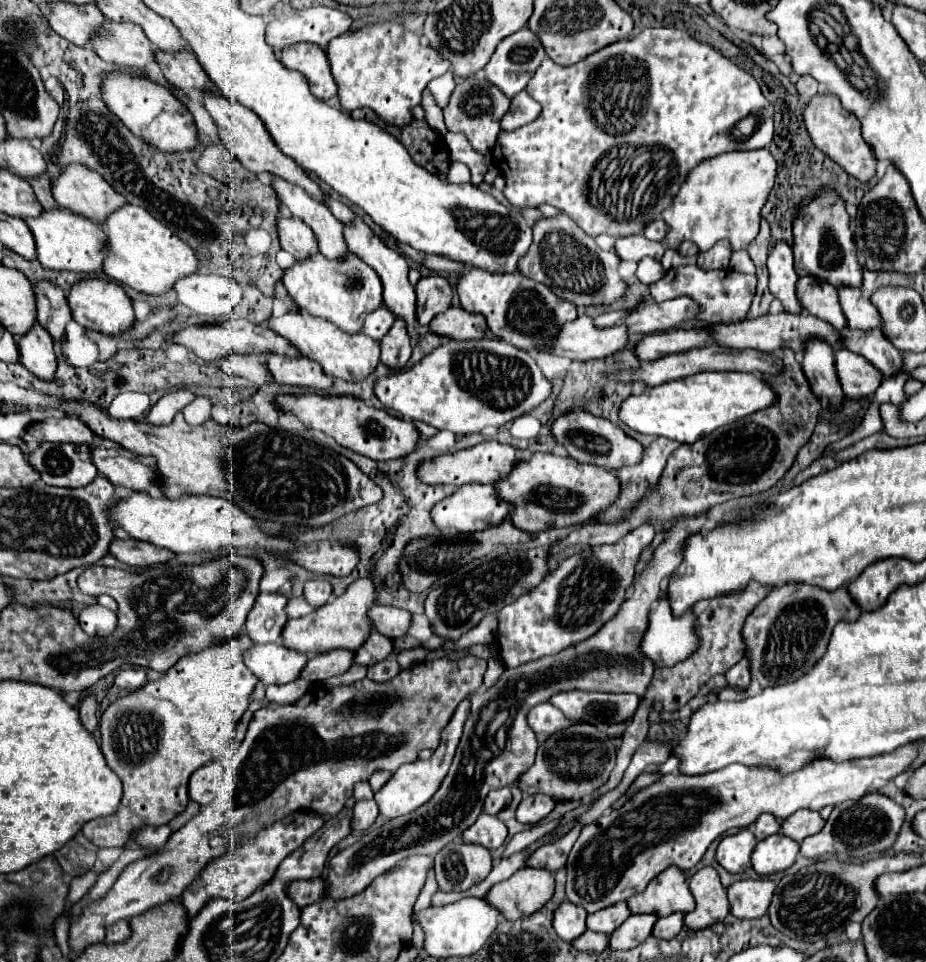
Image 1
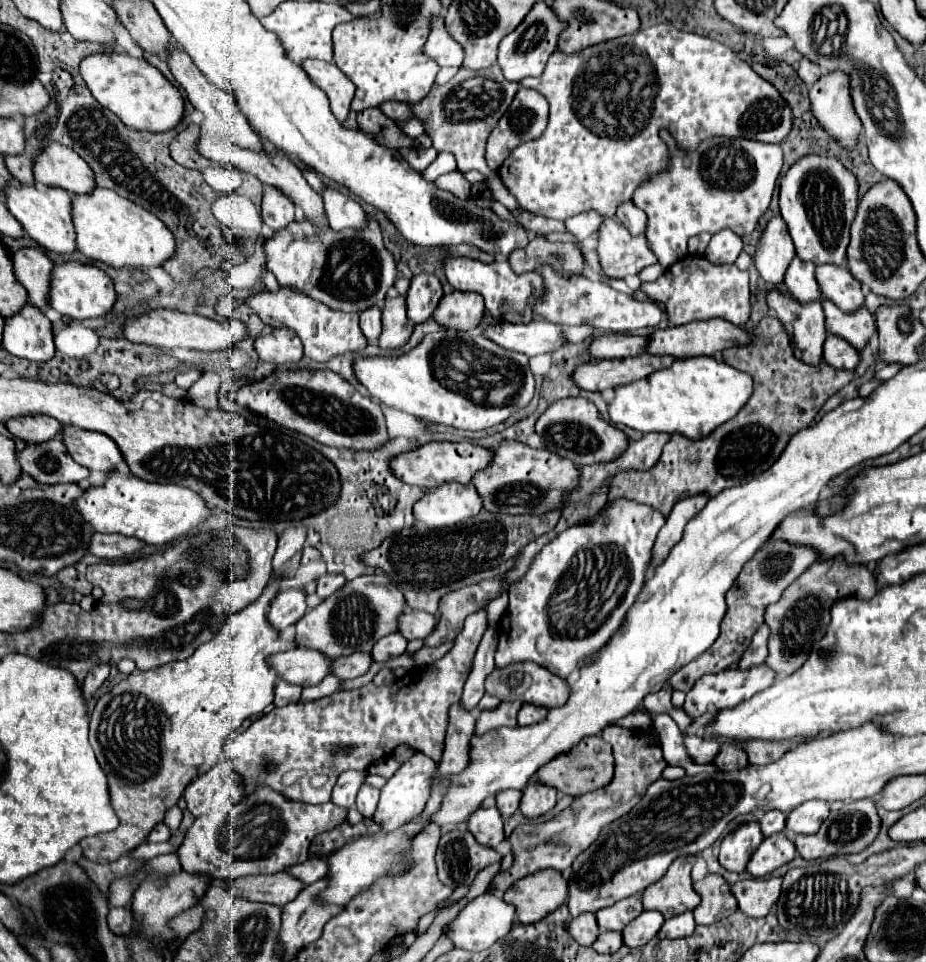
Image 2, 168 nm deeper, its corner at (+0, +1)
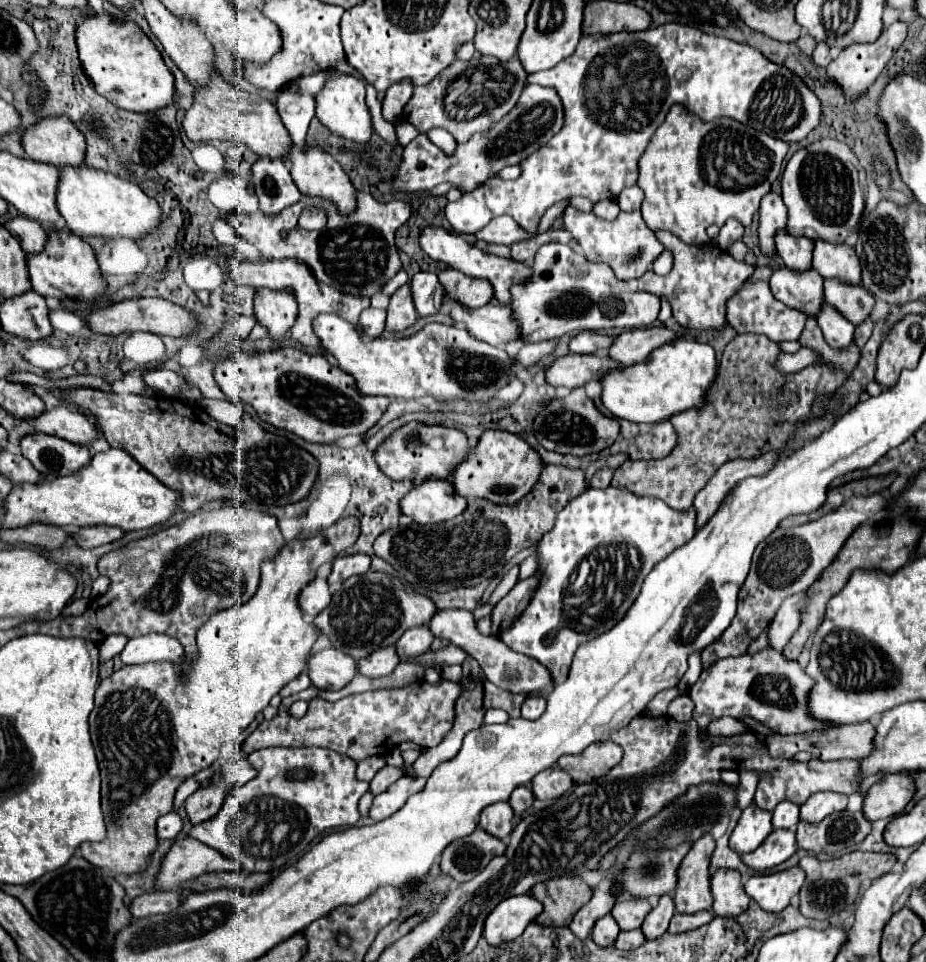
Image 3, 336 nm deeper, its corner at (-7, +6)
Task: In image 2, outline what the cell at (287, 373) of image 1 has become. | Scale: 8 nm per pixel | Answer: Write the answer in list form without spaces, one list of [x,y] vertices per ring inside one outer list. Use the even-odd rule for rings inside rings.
[[[273,329],[269,337],[255,339],[257,355],[273,365],[299,363],[303,357],[303,345],[291,329]]]

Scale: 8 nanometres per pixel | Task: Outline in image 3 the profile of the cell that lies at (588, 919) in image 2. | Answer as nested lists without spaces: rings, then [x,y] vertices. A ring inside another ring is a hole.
[[[606,914],[606,918],[600,918],[596,924],[594,924],[594,930],[592,930],[592,940],[598,944],[598,946],[612,946],[616,942],[616,936],[620,934],[620,928],[616,924],[616,920]]]

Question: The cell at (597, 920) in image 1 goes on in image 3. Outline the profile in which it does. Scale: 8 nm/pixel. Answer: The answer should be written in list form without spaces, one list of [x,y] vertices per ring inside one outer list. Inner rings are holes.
[[[628,898],[628,900],[618,900],[612,908],[612,916],[618,922],[620,930],[634,930],[640,928],[646,914],[650,912],[650,904],[646,898]]]

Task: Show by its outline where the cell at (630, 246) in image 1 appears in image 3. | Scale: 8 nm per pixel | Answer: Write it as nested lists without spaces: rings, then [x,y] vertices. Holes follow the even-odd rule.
[[[568,206],[564,216],[564,228],[572,232],[576,242],[580,244],[582,252],[586,258],[592,262],[604,262],[608,264],[616,278],[620,280],[630,280],[630,278],[640,278],[646,270],[650,270],[652,262],[662,254],[664,246],[656,240],[654,232],[646,226],[644,218],[640,212],[620,212],[620,216],[614,222],[602,220],[592,212],[580,212],[574,206]]]

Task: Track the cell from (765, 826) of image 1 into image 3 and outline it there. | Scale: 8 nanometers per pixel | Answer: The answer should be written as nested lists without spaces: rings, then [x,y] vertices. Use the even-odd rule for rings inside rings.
[[[780,802],[774,812],[772,812],[772,824],[774,828],[794,828],[800,818],[798,818],[798,806],[792,802]]]

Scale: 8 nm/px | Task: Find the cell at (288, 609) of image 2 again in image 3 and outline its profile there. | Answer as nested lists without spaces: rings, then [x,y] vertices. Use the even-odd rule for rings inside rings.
[[[314,578],[304,590],[302,590],[302,596],[300,596],[300,608],[304,614],[310,614],[310,616],[318,616],[332,600],[332,594],[328,590],[328,582],[326,578]]]

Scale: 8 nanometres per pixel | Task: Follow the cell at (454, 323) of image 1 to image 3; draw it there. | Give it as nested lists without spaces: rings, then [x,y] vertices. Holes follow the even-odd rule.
[[[446,268],[438,274],[442,286],[446,288],[446,294],[454,300],[458,300],[462,306],[478,308],[488,304],[494,298],[494,288],[484,278],[472,278],[466,276],[454,268]]]

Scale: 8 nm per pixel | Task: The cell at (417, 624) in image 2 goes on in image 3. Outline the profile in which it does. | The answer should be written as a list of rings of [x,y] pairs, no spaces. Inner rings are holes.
[[[440,610],[432,620],[430,620],[430,630],[434,636],[438,638],[446,638],[452,644],[456,644],[458,648],[466,650],[472,658],[478,660],[480,668],[484,670],[486,678],[500,686],[502,690],[508,690],[512,694],[518,692],[526,692],[526,694],[536,694],[542,692],[544,688],[548,690],[552,686],[552,678],[548,674],[546,668],[542,668],[542,664],[538,664],[534,658],[528,658],[524,654],[518,654],[514,650],[510,650],[500,638],[496,636],[482,636],[476,628],[476,620],[474,614],[468,610]]]

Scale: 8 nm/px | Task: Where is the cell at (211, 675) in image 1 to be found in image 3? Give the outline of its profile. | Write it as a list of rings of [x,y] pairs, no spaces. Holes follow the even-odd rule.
[[[344,516],[340,518],[334,526],[330,526],[328,530],[322,530],[320,534],[312,536],[312,538],[304,538],[304,540],[290,540],[282,546],[280,554],[276,554],[274,558],[270,558],[268,562],[262,562],[262,576],[260,576],[260,586],[256,590],[256,594],[236,606],[236,608],[228,608],[228,610],[220,610],[216,614],[210,616],[210,620],[198,630],[198,660],[196,664],[190,666],[190,672],[188,672],[188,680],[178,680],[178,664],[172,664],[172,662],[164,662],[164,664],[138,664],[138,666],[124,666],[120,668],[118,672],[114,672],[110,678],[102,680],[100,686],[96,688],[96,706],[94,710],[90,712],[90,738],[92,738],[92,744],[94,744],[94,750],[96,750],[96,758],[98,758],[98,768],[100,768],[100,776],[102,776],[102,812],[104,812],[104,818],[106,818],[106,838],[102,842],[92,842],[92,844],[82,844],[80,846],[80,852],[82,852],[82,858],[86,858],[90,864],[98,866],[98,868],[106,868],[110,870],[112,874],[136,874],[136,872],[144,872],[146,866],[148,866],[148,860],[150,856],[154,854],[156,846],[158,846],[158,838],[156,838],[156,820],[162,816],[162,814],[168,814],[172,812],[172,802],[174,802],[174,794],[176,794],[176,788],[192,774],[208,768],[218,756],[220,756],[220,746],[224,742],[224,732],[226,732],[226,726],[234,724],[236,720],[240,720],[240,728],[248,726],[256,714],[260,710],[264,710],[270,702],[270,698],[274,694],[280,692],[280,688],[294,680],[300,672],[304,672],[306,668],[306,662],[308,662],[308,654],[312,650],[312,644],[316,642],[318,638],[318,628],[314,624],[308,624],[304,622],[302,618],[302,610],[300,610],[300,604],[298,604],[298,596],[302,592],[302,588],[314,580],[318,568],[322,564],[332,564],[334,558],[344,552],[346,548],[350,548],[358,538],[358,518],[354,516]]]

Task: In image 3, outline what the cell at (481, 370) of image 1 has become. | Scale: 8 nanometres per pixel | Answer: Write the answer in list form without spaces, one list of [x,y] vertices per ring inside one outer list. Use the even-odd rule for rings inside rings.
[[[318,314],[314,318],[314,334],[324,352],[334,356],[338,368],[354,376],[362,394],[402,396],[406,400],[420,396],[434,396],[438,400],[466,396],[488,402],[514,378],[512,360],[504,350],[472,338],[458,326],[430,322],[408,338],[364,338],[354,324],[334,314]]]

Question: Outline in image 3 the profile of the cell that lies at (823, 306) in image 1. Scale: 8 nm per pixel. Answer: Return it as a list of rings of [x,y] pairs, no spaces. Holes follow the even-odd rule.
[[[786,230],[774,236],[776,252],[792,270],[810,270],[812,268],[812,248],[814,244],[808,238],[794,238]]]

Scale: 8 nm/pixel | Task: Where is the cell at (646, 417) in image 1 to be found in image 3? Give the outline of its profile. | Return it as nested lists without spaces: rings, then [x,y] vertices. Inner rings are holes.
[[[676,338],[666,346],[660,346],[650,354],[650,360],[608,370],[602,378],[602,404],[616,418],[624,418],[636,424],[656,424],[682,410],[698,408],[704,404],[704,396],[716,380],[716,354],[714,348],[696,340]]]

